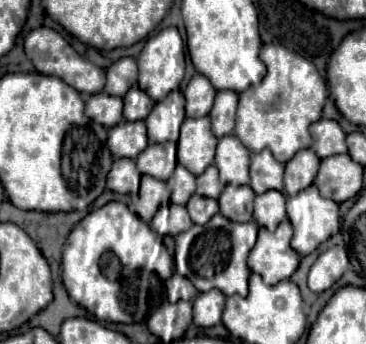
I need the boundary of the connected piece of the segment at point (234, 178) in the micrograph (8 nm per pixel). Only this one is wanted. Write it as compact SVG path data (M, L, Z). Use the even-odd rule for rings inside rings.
M225 135L219 139L215 165L223 179L223 185L247 185L249 183L249 159L251 153L235 139L235 135Z

